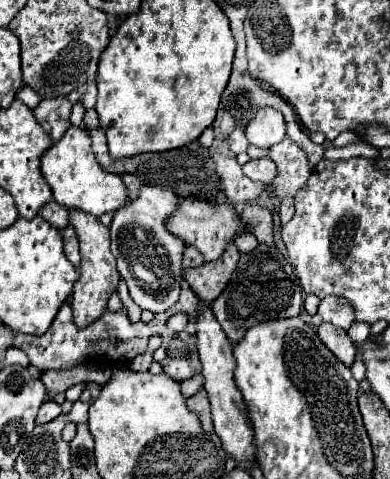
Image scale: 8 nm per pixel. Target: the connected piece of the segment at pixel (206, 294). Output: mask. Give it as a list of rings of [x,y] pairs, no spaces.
[[[229,245],[217,261],[203,263],[195,269],[187,269],[185,279],[199,299],[213,303],[215,297],[219,297],[219,293],[225,289],[227,281],[231,279],[231,273],[237,269],[237,263],[239,251],[235,245]]]

